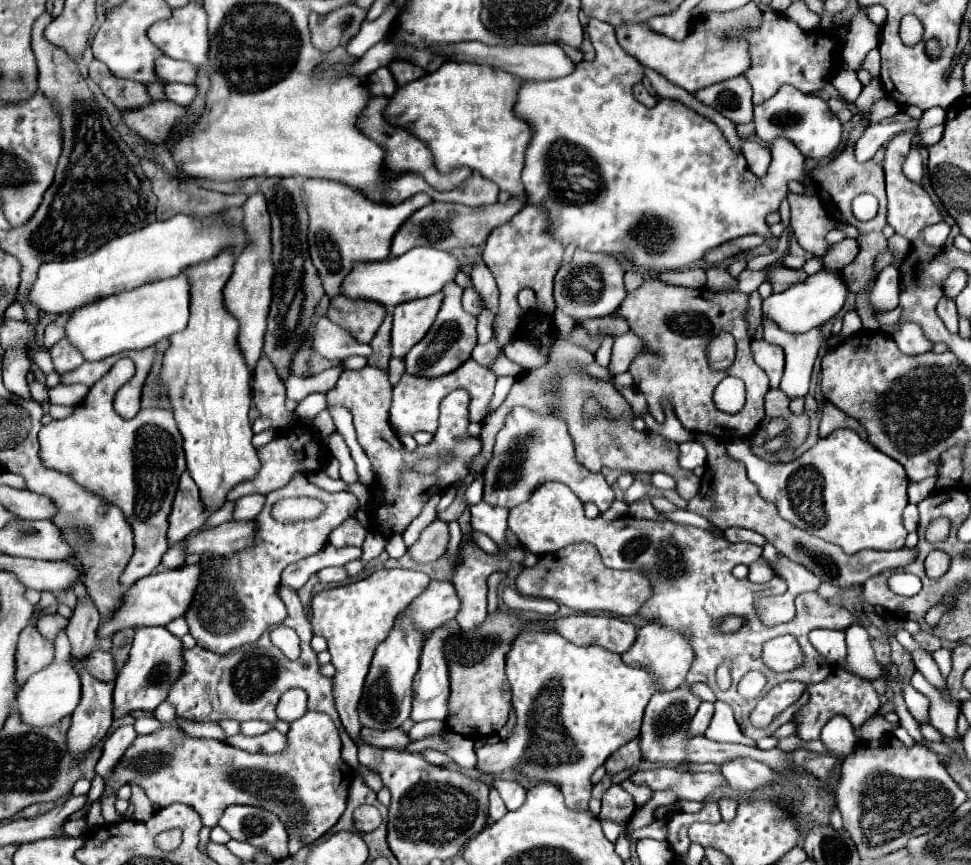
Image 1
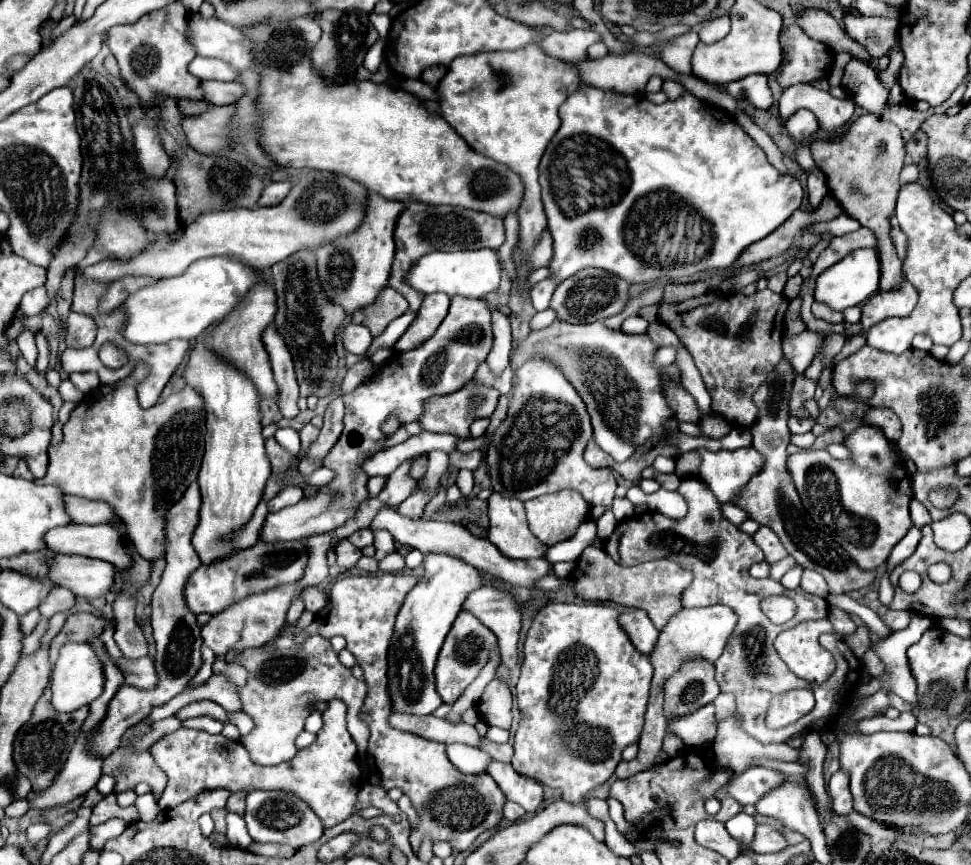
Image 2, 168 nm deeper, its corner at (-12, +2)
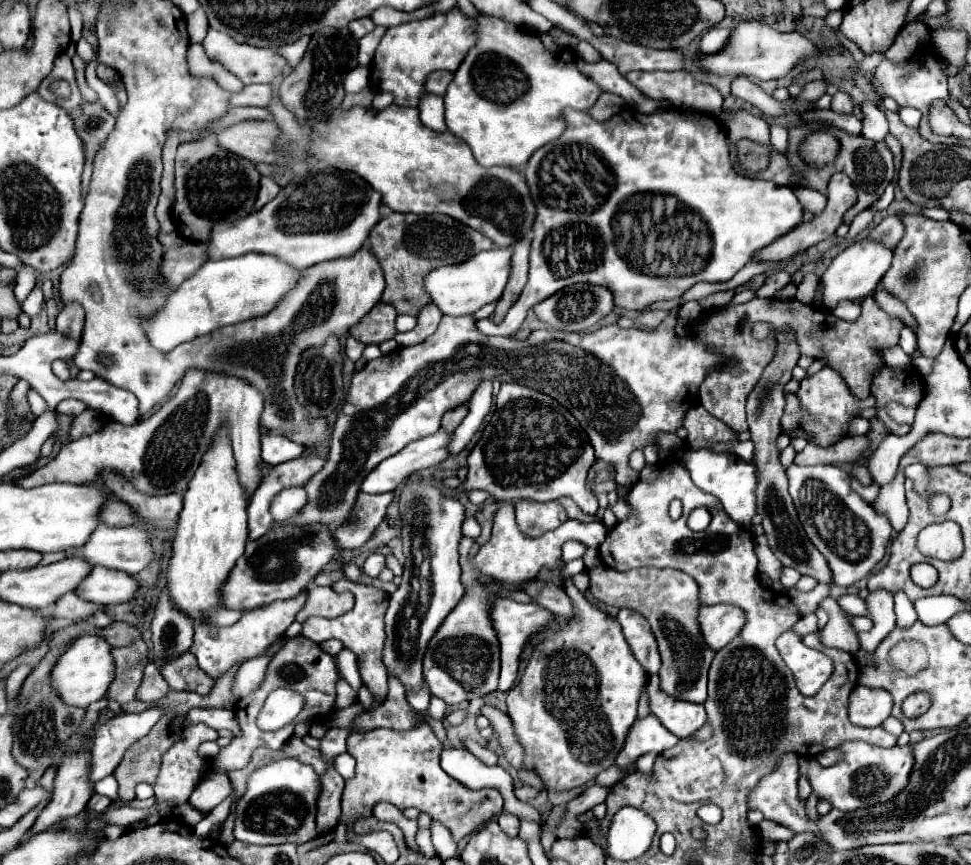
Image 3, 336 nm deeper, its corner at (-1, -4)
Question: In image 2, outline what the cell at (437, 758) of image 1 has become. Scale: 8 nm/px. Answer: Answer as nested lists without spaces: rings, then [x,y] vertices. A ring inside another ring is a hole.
[[[464,743],[446,745],[446,753],[454,767],[458,767],[462,773],[472,773],[472,775],[486,773],[488,761],[492,761],[492,757],[486,751],[482,751],[478,747],[464,745]]]

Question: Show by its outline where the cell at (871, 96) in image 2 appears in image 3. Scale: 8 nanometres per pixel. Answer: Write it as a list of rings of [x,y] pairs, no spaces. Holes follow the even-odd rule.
[[[861,103],[861,111],[863,111],[861,133],[865,135],[865,139],[885,139],[885,135],[889,133],[885,115],[873,103]]]

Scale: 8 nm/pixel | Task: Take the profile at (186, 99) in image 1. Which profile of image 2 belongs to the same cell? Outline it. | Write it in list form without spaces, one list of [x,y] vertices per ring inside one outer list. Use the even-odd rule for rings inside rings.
[[[202,81],[206,101],[214,105],[232,105],[246,95],[242,83],[222,83],[222,81]]]

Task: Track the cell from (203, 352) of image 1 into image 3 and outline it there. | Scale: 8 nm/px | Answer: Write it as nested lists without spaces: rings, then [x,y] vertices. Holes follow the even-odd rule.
[[[221,427],[185,491],[185,503],[173,541],[173,557],[167,571],[169,595],[191,619],[197,619],[201,611],[219,605],[219,587],[225,583],[235,561],[245,553],[249,507],[245,493],[235,469],[229,431]]]

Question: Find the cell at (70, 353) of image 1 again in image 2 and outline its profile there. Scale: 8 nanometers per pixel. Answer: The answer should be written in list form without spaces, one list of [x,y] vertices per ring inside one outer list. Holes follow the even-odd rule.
[[[70,313],[66,321],[66,345],[68,347],[90,347],[96,337],[96,323],[90,315],[84,313]]]

